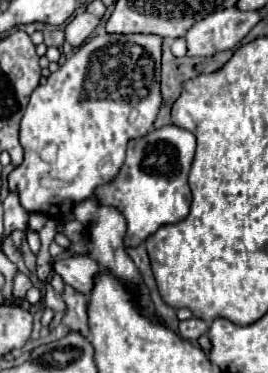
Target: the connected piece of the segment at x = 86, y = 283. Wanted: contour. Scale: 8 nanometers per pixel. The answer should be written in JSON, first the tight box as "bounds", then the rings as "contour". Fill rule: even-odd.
{"bounds":[53,256,101,295],"contour":[[[72,256],[63,261],[57,261],[53,265],[55,273],[63,277],[63,281],[67,285],[71,285],[73,289],[77,289],[83,295],[89,295],[97,275],[101,273],[101,269],[97,267],[97,261],[91,257],[85,256]]]}

